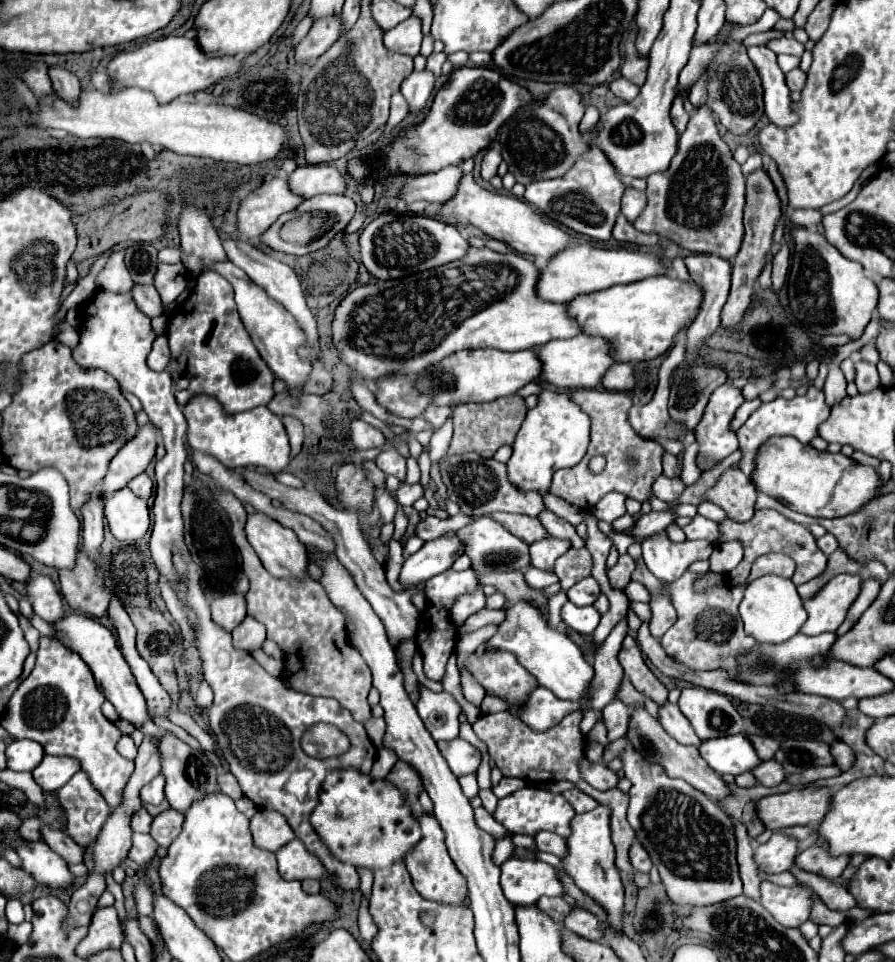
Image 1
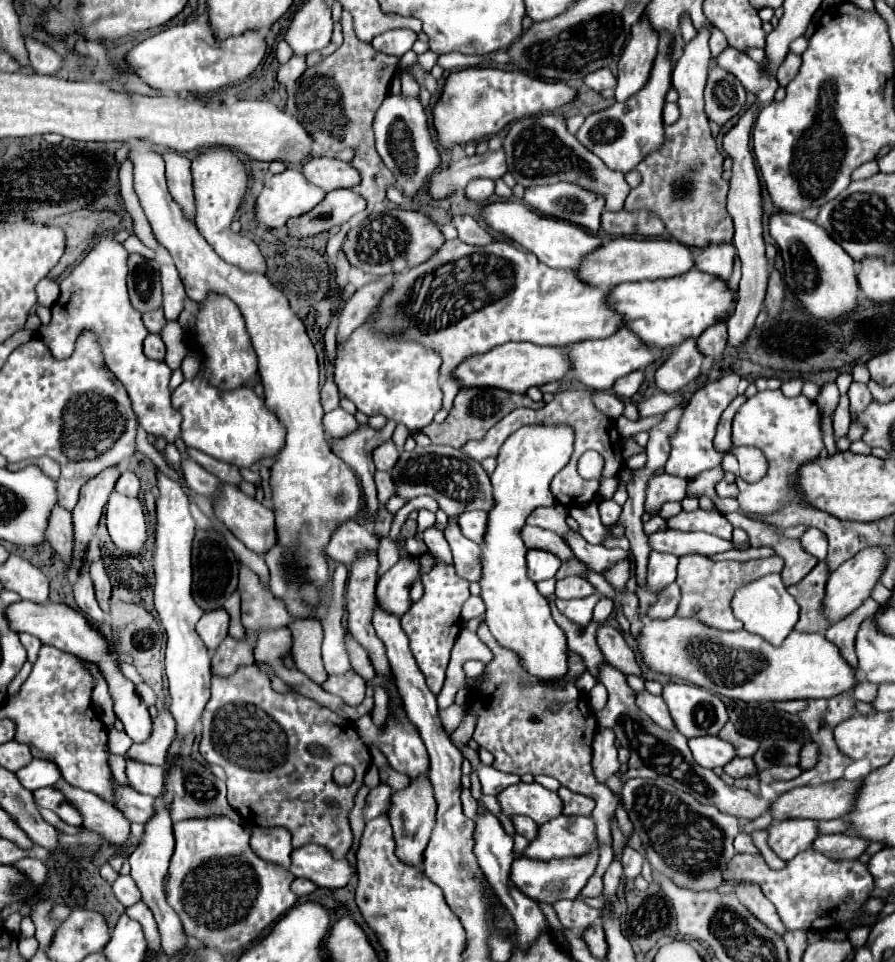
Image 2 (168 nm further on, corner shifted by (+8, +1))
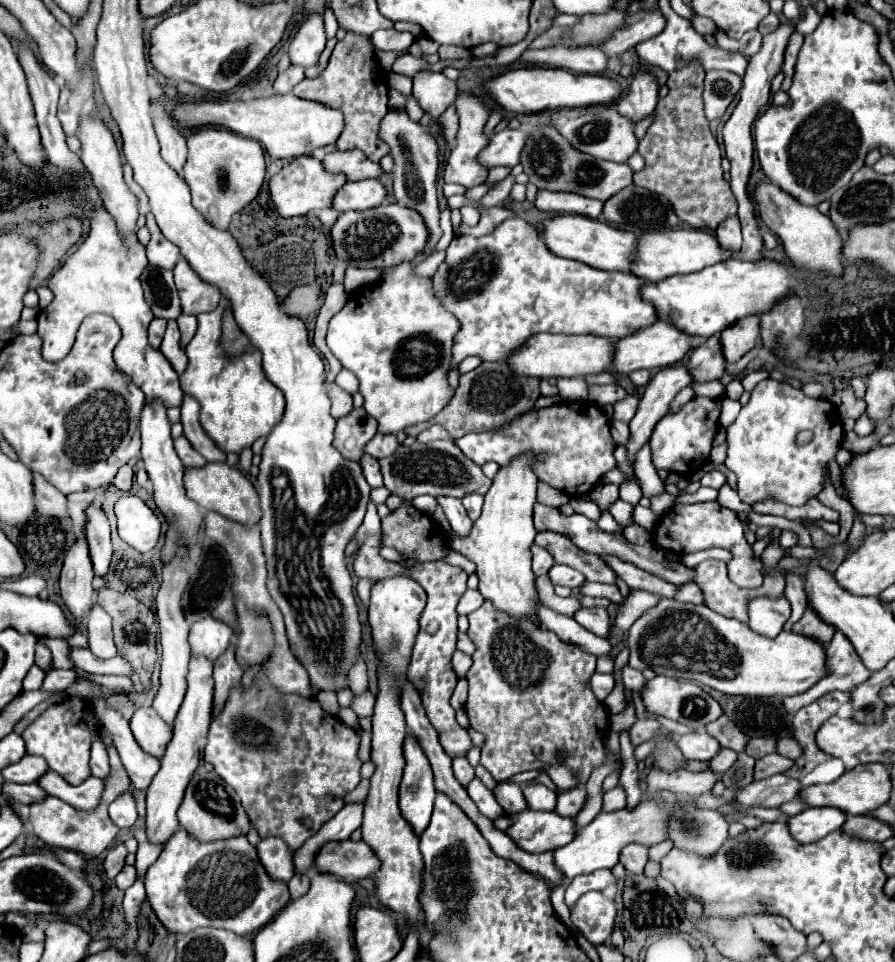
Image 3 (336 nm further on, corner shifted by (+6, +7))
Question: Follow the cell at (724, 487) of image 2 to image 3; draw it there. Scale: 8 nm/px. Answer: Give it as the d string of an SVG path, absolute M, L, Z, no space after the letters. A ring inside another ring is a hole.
M710 471L710 473L706 473L706 475L700 479L700 483L702 483L704 487L720 489L720 487L726 483L726 477L724 477L724 473L720 473L720 471Z

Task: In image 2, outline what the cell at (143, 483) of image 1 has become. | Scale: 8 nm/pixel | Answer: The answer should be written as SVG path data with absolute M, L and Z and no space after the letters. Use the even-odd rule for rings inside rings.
M124 471L116 483L116 491L128 497L136 497L140 493L140 479L132 471Z

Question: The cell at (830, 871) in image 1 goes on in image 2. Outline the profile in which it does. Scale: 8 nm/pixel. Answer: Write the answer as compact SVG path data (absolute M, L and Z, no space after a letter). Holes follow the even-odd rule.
M840 833L840 835L818 835L812 843L812 849L818 849L818 853L836 861L842 859L852 861L864 853L866 845L868 841L860 841L860 837Z

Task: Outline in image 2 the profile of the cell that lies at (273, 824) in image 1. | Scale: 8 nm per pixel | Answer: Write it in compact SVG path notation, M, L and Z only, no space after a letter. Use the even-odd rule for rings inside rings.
M258 827L250 829L250 847L258 857L274 861L278 865L290 865L290 833L284 827Z

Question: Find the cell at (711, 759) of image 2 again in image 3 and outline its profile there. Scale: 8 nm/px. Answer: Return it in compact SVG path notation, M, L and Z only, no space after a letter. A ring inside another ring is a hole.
M706 731L682 735L676 739L676 745L682 751L684 759L698 759L698 761L710 761L720 749L720 743Z

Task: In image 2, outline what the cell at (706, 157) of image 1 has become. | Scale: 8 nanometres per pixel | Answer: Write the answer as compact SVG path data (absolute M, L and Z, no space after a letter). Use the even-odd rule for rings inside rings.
M702 27L692 41L684 45L682 57L676 61L674 71L672 71L672 87L678 91L678 107L680 107L680 119L674 125L666 127L666 141L660 151L652 153L652 157L646 157L636 169L642 175L642 183L630 191L624 209L626 211L638 211L646 209L652 211L660 221L664 223L666 231L670 233L672 239L686 247L708 247L708 245L720 245L720 243L732 243L734 237L734 225L732 217L726 211L726 193L728 193L728 181L722 177L724 173L724 157L716 147L716 139L712 137L708 117L704 113L704 87L706 87L706 75L708 75L708 65L710 65L710 49L708 49L708 39L710 39L710 29Z

